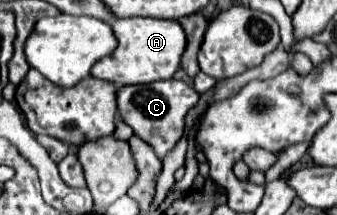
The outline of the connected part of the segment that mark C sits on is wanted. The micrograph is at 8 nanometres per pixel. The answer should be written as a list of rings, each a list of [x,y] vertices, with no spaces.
[[[177,79],[153,81],[145,85],[127,85],[117,91],[117,105],[119,105],[121,117],[135,131],[135,135],[139,135],[155,149],[157,157],[161,159],[181,139],[183,117],[197,103],[197,99],[199,99],[199,93],[185,81],[177,81]]]

